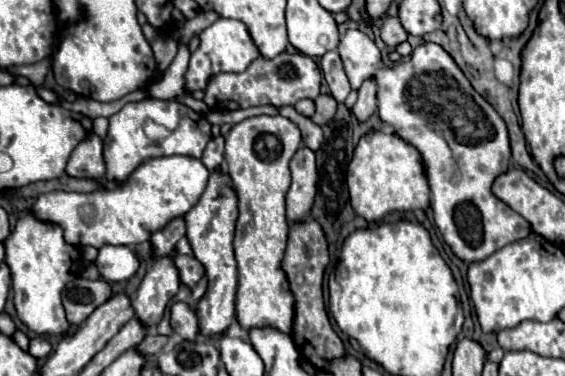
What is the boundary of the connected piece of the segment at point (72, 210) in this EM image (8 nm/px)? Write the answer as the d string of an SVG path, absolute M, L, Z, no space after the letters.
M167 156L153 158L141 164L123 188L97 190L89 194L81 192L49 192L39 194L33 204L33 212L39 220L59 224L65 230L69 244L95 246L137 246L151 238L153 232L163 228L175 218L183 218L203 194L207 186L209 170L197 158L189 156Z

